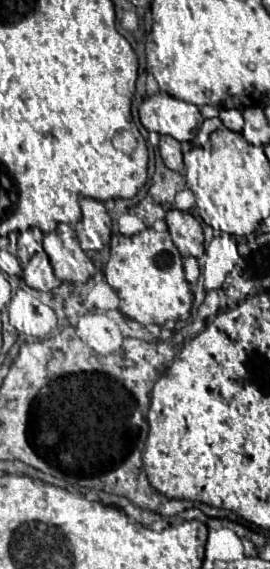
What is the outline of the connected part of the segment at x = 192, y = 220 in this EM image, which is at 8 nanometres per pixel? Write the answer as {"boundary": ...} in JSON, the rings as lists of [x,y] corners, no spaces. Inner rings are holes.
{"boundary":[[[170,209],[166,213],[166,223],[174,245],[182,257],[202,257],[204,255],[204,233],[200,223],[192,213]]]}

